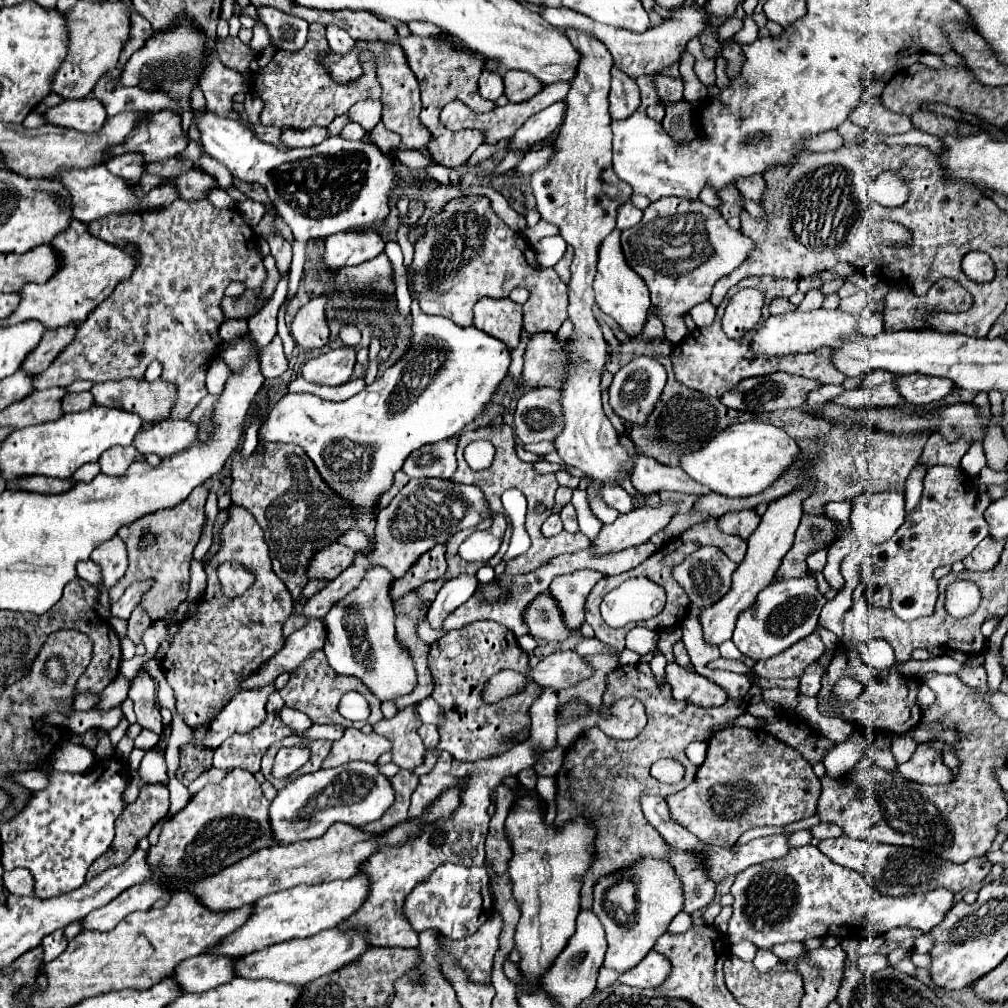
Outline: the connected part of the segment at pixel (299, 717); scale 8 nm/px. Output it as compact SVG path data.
M283 706L283 710L281 710L279 716L285 720L285 724L289 724L297 732L303 732L303 730L307 730L311 726L309 716L303 714L303 712L299 712L299 710L295 710L295 708L285 708Z

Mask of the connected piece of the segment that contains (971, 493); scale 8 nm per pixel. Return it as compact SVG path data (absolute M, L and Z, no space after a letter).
M933 466L925 478L923 478L923 496L919 500L919 504L915 506L915 510L905 518L903 526L897 528L897 532L893 534L893 538L887 540L887 558L885 562L875 562L875 566L863 566L859 580L865 582L867 586L889 586L891 588L891 608L893 612L901 618L901 620L915 620L921 616L931 616L933 606L937 602L937 580L933 578L933 570L945 564L953 564L963 560L963 556L971 554L973 548L989 534L987 532L987 522L985 518L981 518L975 510L975 502L977 502L977 490L973 486L973 478L969 474L965 474L959 468L953 466Z

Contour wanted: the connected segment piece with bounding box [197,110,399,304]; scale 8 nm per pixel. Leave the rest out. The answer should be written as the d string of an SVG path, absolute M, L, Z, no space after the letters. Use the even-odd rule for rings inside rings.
M203 110L197 118L197 130L205 152L225 164L237 180L265 186L277 214L293 230L293 262L285 304L295 298L303 278L307 240L325 238L355 226L381 226L389 216L389 196L395 188L395 180L399 180L395 170L397 162L381 154L373 142L351 142L341 136L329 136L315 148L293 148L281 152L275 146L257 140L253 130L245 128L241 122L215 116L209 110Z

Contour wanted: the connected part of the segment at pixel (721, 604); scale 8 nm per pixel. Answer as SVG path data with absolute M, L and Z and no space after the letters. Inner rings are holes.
M811 488L807 490L799 490L799 492L793 492L789 496L783 496L775 502L769 504L765 516L761 518L761 524L757 526L757 530L751 534L749 538L749 550L743 558L743 562L739 564L739 568L735 570L733 574L733 586L729 590L727 596L723 596L723 600L719 600L717 604L713 604L711 608L705 608L701 614L699 614L699 622L703 626L703 640L711 646L719 646L721 642L725 640L731 640L731 634L735 630L735 620L737 616L753 606L757 594L769 586L775 578L775 572L779 570L779 564L783 560L783 556L791 550L793 546L793 540L795 540L795 530L799 526L799 520L803 516L803 510L801 510L801 504L805 500L805 496L809 496Z

